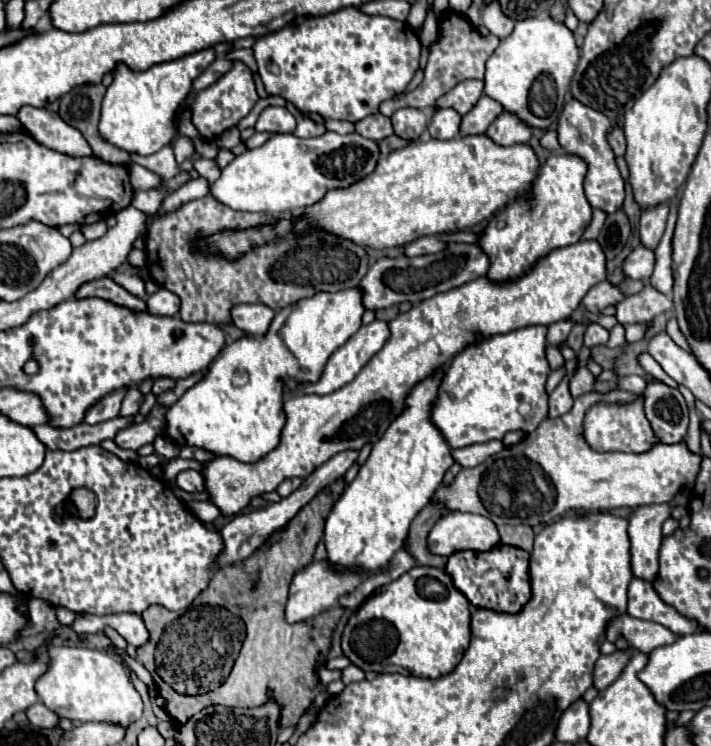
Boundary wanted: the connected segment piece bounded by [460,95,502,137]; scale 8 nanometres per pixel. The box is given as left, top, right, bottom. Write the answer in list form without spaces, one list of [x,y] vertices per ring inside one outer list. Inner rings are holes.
[[[482,95],[480,101],[474,105],[474,109],[470,113],[466,113],[462,117],[460,123],[460,135],[484,135],[488,125],[502,113],[502,107],[498,107],[498,103],[494,103],[494,99]]]

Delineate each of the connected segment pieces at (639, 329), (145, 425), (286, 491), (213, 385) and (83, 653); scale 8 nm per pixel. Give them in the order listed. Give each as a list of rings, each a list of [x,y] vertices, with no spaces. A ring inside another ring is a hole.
[[[624,325],[624,331],[626,331],[626,341],[640,341],[644,337],[644,329],[646,325]]]
[[[142,421],[142,423],[138,423],[138,425],[130,425],[130,427],[122,429],[122,431],[118,431],[118,435],[114,437],[114,441],[116,441],[116,445],[120,445],[122,449],[134,449],[134,451],[136,451],[136,449],[140,449],[142,445],[152,443],[158,433],[160,433],[160,431],[154,429],[148,421]]]
[[[292,477],[292,479],[284,479],[280,485],[278,485],[278,489],[276,489],[276,493],[280,495],[280,497],[288,497],[292,491],[296,491],[298,487],[300,487],[300,483],[302,483],[302,479],[300,477]]]
[[[358,287],[342,289],[338,293],[316,293],[314,297],[300,299],[298,303],[284,307],[276,313],[270,331],[264,337],[244,337],[230,345],[226,345],[220,357],[210,365],[206,377],[198,381],[192,389],[188,389],[180,401],[168,407],[166,413],[166,435],[178,443],[178,447],[202,447],[212,451],[214,455],[228,455],[236,457],[244,463],[254,463],[268,451],[278,445],[284,411],[282,411],[282,387],[284,381],[316,381],[328,361],[328,357],[348,341],[362,325],[364,315],[362,305],[362,291]],[[236,371],[248,373],[246,385],[234,387],[232,377]]]
[[[54,645],[48,649],[48,657],[50,671],[38,679],[36,693],[40,701],[58,717],[82,723],[116,723],[122,727],[128,727],[140,719],[142,699],[130,685],[128,673],[112,655],[98,649]]]

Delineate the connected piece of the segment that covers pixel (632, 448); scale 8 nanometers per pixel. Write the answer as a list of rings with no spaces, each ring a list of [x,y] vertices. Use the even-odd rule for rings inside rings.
[[[626,375],[616,379],[616,387],[620,391],[628,391],[636,395],[636,401],[632,403],[596,403],[586,411],[584,425],[582,425],[582,437],[590,445],[590,449],[598,453],[606,451],[624,451],[624,453],[646,453],[650,451],[660,439],[656,437],[650,421],[644,415],[644,391],[646,391],[646,381],[638,375]]]

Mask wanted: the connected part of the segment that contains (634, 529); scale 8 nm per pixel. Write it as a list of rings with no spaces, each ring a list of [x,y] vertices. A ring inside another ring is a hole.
[[[672,503],[638,505],[628,517],[632,573],[640,579],[654,579],[658,573],[658,551],[662,545],[662,525],[670,517]]]

